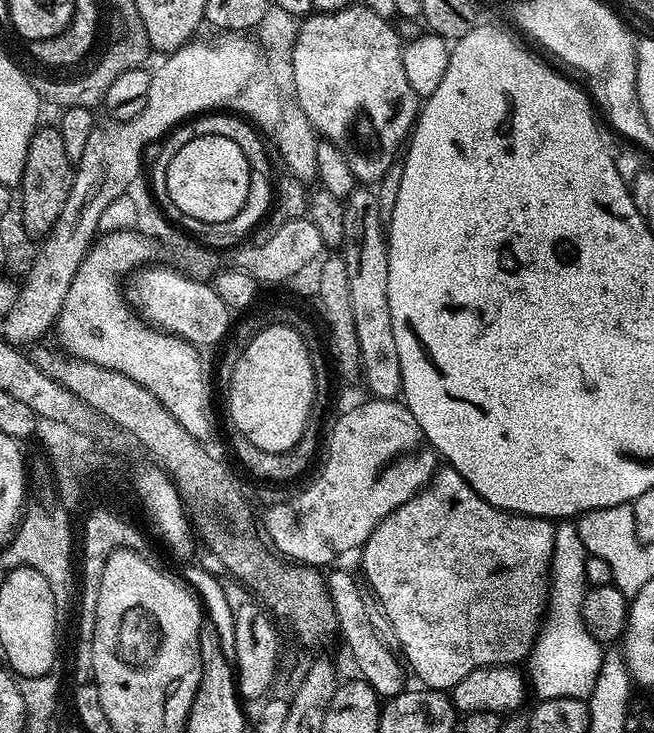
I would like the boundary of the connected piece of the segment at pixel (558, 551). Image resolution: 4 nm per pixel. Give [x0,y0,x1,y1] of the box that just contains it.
[526,523,606,700]

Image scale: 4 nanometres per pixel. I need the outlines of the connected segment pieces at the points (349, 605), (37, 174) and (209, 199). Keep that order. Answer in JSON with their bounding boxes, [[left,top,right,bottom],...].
[[327,572,406,698],[18,127,74,238],[166,136,253,223]]

